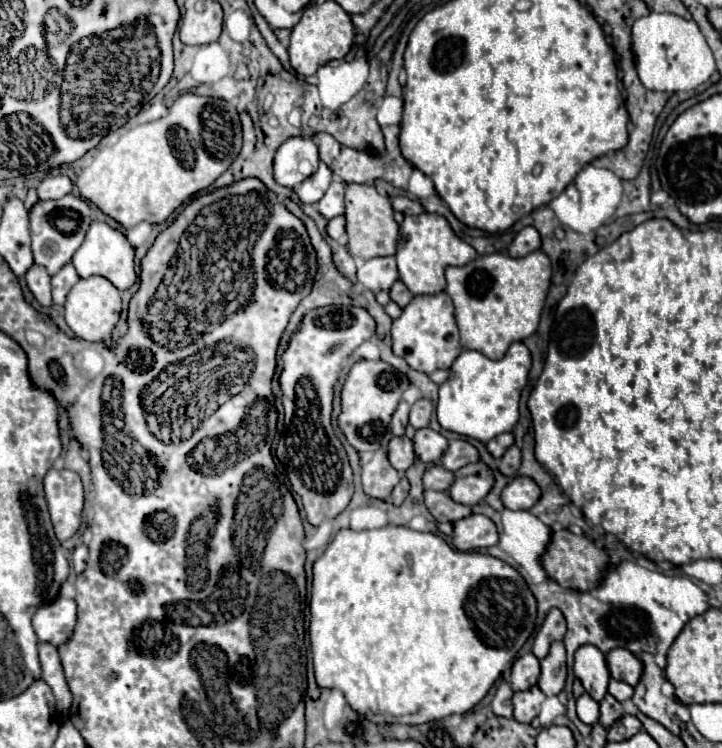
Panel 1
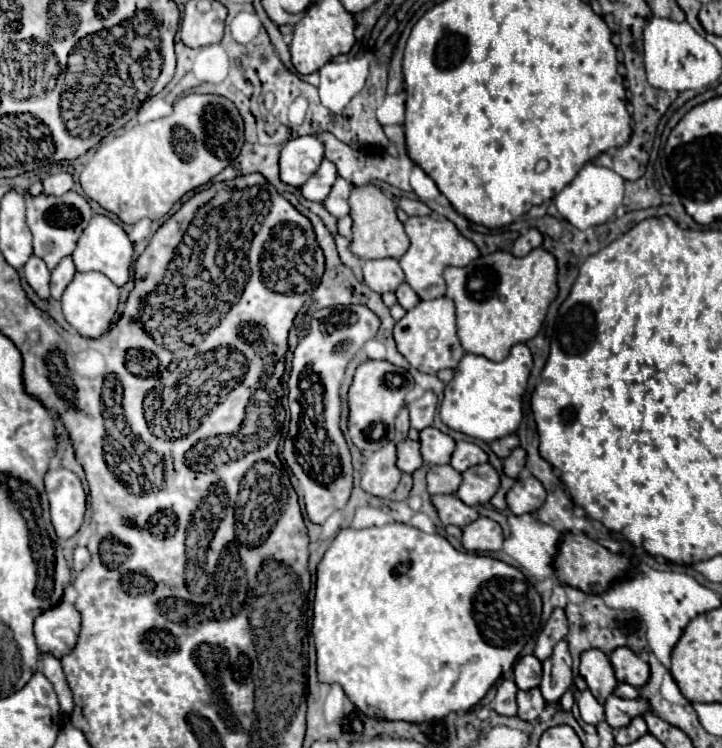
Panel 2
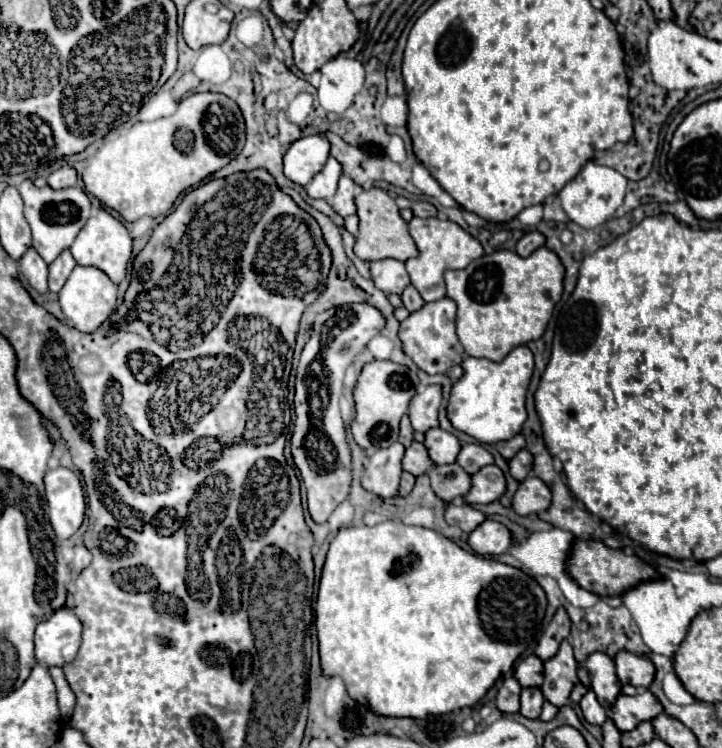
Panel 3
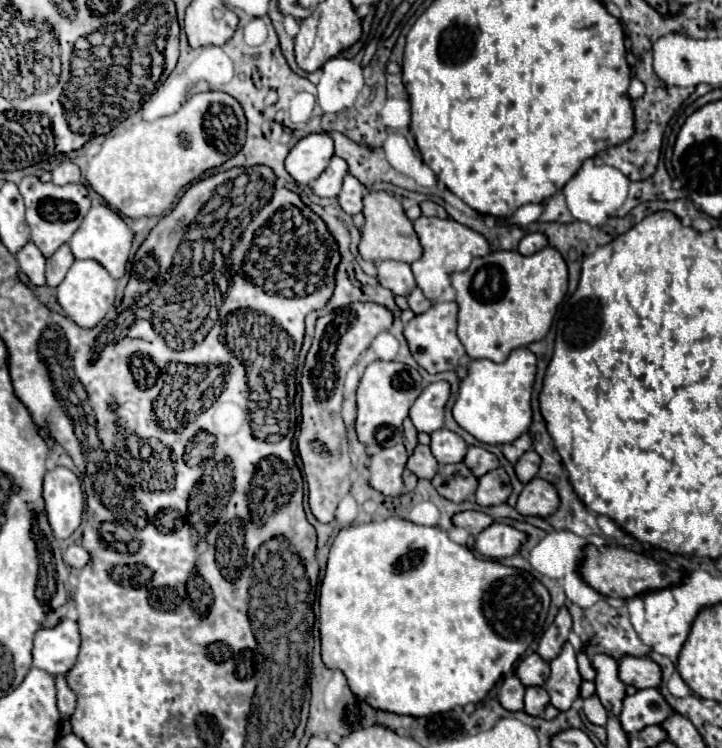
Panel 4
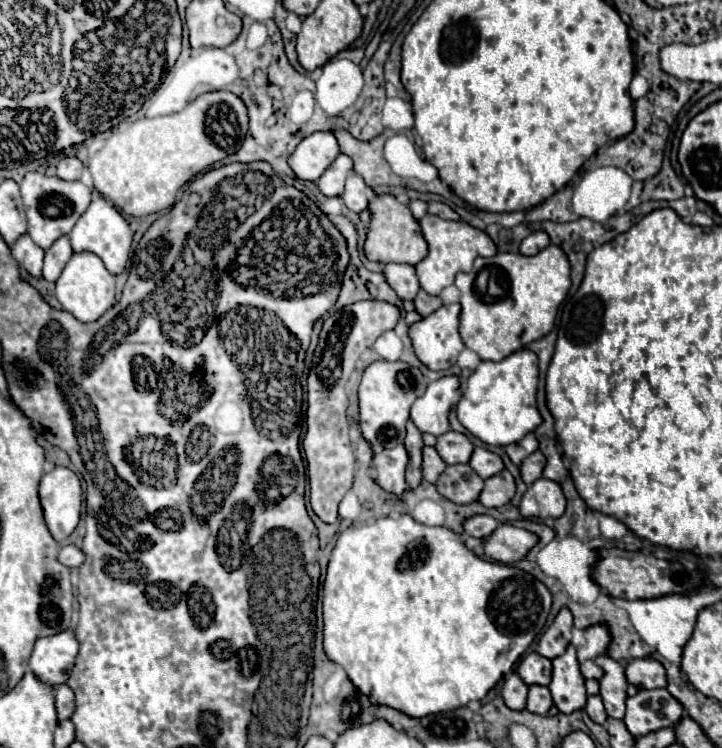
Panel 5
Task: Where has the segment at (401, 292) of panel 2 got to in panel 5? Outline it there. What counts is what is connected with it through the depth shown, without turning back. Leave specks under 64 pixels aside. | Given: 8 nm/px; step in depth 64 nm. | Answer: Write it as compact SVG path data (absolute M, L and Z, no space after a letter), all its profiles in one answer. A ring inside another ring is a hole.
M420 290L418 296L416 296L416 300L414 300L414 304L416 304L416 312L418 312L420 316L430 316L430 314L436 312L444 302L442 302L440 296L430 296L430 294L426 294L424 290Z

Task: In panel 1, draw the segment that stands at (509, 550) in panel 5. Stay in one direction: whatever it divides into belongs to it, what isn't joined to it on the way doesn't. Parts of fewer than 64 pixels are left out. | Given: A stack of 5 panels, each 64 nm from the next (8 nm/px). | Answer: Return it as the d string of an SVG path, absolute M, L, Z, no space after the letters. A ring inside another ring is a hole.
M472 514L454 524L454 544L458 550L474 550L474 548L490 548L498 544L496 524L482 516Z

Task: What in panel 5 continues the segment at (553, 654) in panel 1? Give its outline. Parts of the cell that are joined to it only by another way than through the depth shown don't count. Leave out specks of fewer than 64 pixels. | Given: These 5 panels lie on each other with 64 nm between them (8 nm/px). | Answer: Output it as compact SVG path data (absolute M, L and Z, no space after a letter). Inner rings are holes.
M570 644L562 656L552 660L552 666L554 666L552 682L548 688L552 692L556 708L564 714L582 710L586 706L588 696L586 696L584 676L576 660L576 648Z

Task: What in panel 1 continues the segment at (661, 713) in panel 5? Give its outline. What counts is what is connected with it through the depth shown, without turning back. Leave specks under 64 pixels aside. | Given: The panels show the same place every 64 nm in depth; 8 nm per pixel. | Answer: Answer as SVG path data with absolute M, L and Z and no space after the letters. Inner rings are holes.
M606 696L602 702L600 702L600 724L604 724L606 728L610 728L612 724L616 724L618 720L622 720L624 716L624 710L620 706L620 702L614 698L614 696Z

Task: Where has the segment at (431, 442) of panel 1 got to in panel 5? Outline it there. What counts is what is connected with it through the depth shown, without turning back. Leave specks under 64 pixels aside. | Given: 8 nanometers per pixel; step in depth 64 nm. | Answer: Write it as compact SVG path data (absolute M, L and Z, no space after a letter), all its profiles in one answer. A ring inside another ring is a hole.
M450 430L444 436L438 436L436 450L446 464L468 464L474 452L474 444L464 434Z

